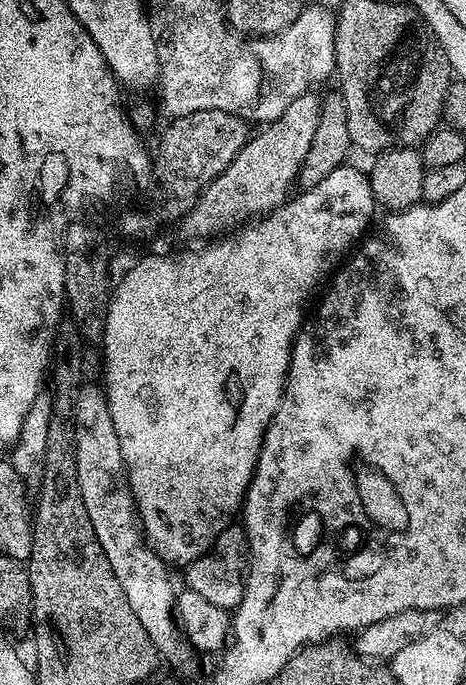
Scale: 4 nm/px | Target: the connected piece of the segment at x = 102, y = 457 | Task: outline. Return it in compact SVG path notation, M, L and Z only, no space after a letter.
M84 386L75 395L72 406L72 430L78 466L78 490L82 490L82 503L86 505L86 514L90 514L90 526L94 526L98 546L102 546L102 554L106 554L106 562L110 562L110 570L114 570L114 578L118 578L118 586L122 586L122 594L126 594L130 610L138 614L138 622L142 622L146 634L152 639L153 648L163 659L165 656L170 663L177 664L180 668L188 668L192 664L194 648L178 631L178 624L174 619L174 591L172 592L172 580L168 577L170 568L142 539L136 504L132 500L132 488L128 484L128 474L124 470L122 450L118 446L118 434L110 418L107 399L99 387Z

